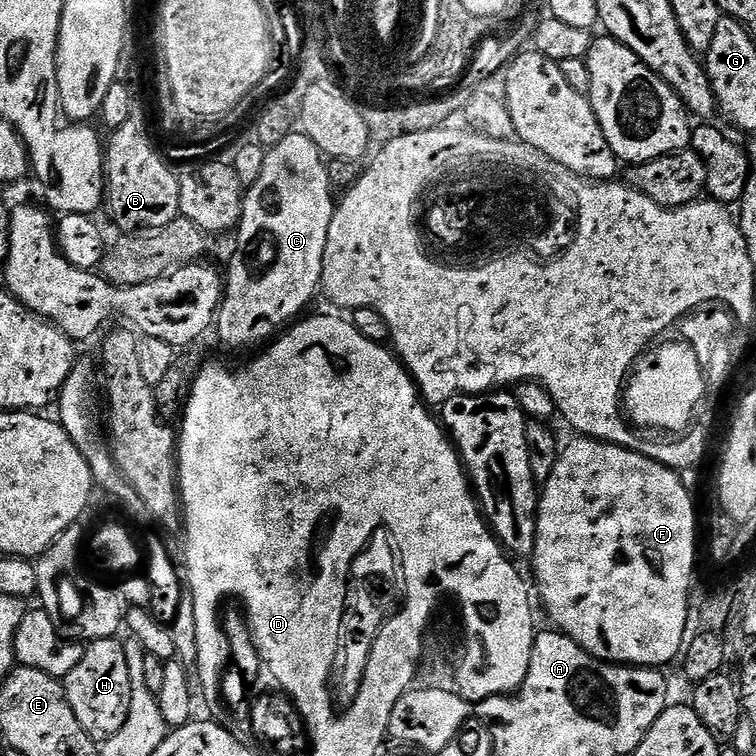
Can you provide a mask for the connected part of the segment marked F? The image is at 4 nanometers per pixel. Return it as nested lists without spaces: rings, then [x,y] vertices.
[[[572,438],[560,450],[560,457],[554,466],[554,474],[542,486],[536,505],[536,545],[530,557],[532,572],[536,575],[534,588],[538,600],[544,603],[548,616],[555,627],[569,636],[582,650],[594,658],[605,660],[608,664],[627,664],[637,668],[659,669],[660,664],[668,664],[679,657],[683,630],[686,627],[688,592],[694,585],[692,571],[696,568],[696,508],[692,505],[693,493],[682,486],[679,475],[657,460],[643,456],[629,448],[617,444],[607,444],[604,440],[591,438]]]

